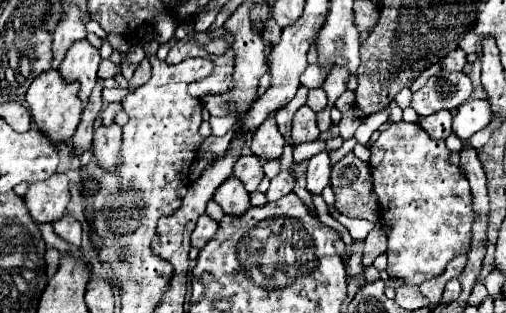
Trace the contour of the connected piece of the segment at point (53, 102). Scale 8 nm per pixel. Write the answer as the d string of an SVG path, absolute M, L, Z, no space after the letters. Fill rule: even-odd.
M50 69L34 79L34 83L30 85L30 89L26 93L26 103L30 105L34 127L42 135L46 135L52 143L66 143L72 139L72 135L80 123L82 109L84 109L82 101L78 99L78 83L66 83L58 75L58 71Z

